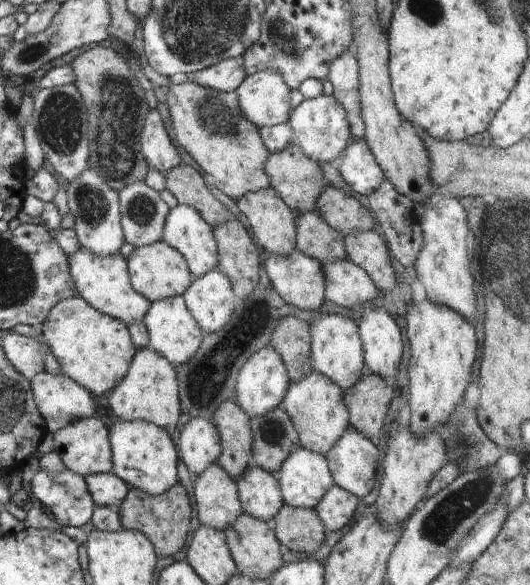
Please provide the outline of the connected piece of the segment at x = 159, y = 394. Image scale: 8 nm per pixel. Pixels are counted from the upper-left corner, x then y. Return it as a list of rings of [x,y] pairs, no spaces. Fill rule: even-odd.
[[[136,349],[131,361],[131,367],[127,371],[126,378],[115,385],[106,395],[111,411],[121,421],[148,421],[154,423],[161,429],[175,427],[179,421],[180,403],[179,403],[179,381],[174,365],[161,357],[159,353],[150,349]]]

